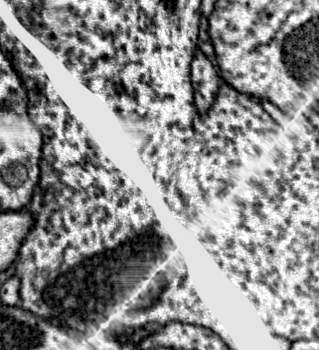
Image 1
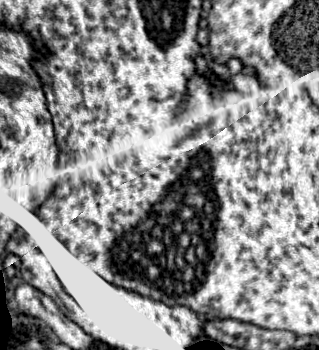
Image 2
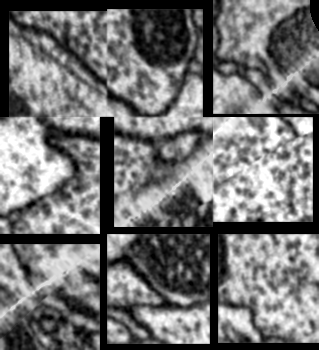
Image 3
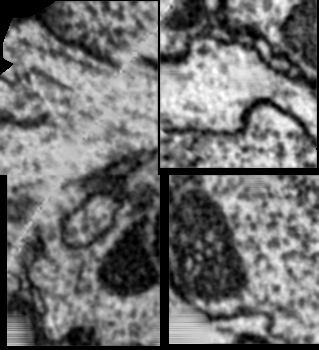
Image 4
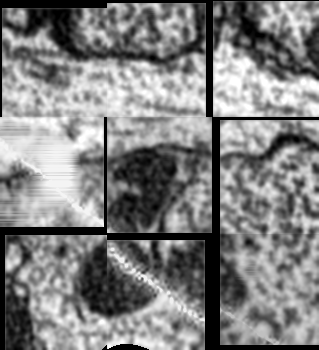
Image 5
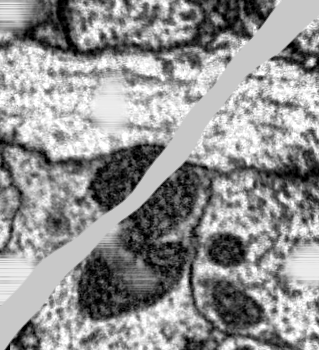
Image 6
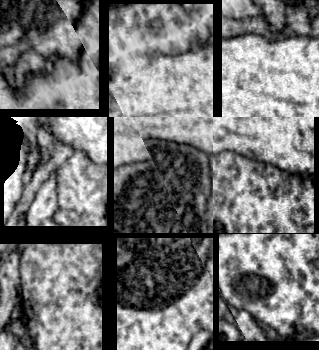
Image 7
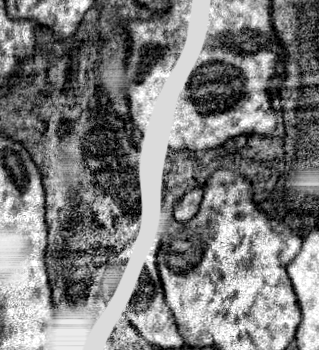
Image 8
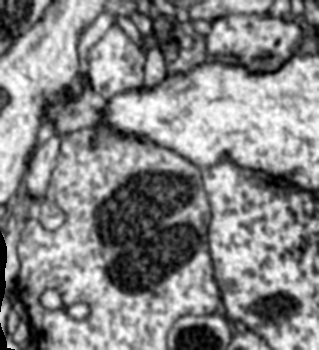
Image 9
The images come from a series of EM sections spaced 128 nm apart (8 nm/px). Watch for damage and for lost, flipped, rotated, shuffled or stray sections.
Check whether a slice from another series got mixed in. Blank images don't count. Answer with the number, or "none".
8

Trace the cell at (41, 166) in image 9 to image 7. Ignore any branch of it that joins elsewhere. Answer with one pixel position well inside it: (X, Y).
(46, 204)

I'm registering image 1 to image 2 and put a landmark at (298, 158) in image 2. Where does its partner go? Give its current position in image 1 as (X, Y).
(289, 164)

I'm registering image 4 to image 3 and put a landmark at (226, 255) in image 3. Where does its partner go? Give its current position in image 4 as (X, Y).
(231, 263)

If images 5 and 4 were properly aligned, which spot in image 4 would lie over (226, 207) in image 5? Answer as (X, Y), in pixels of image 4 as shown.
(240, 200)

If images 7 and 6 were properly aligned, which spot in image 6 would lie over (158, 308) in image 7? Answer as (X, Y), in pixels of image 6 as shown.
(144, 301)

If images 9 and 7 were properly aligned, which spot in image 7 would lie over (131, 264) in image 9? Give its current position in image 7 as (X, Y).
(150, 275)

